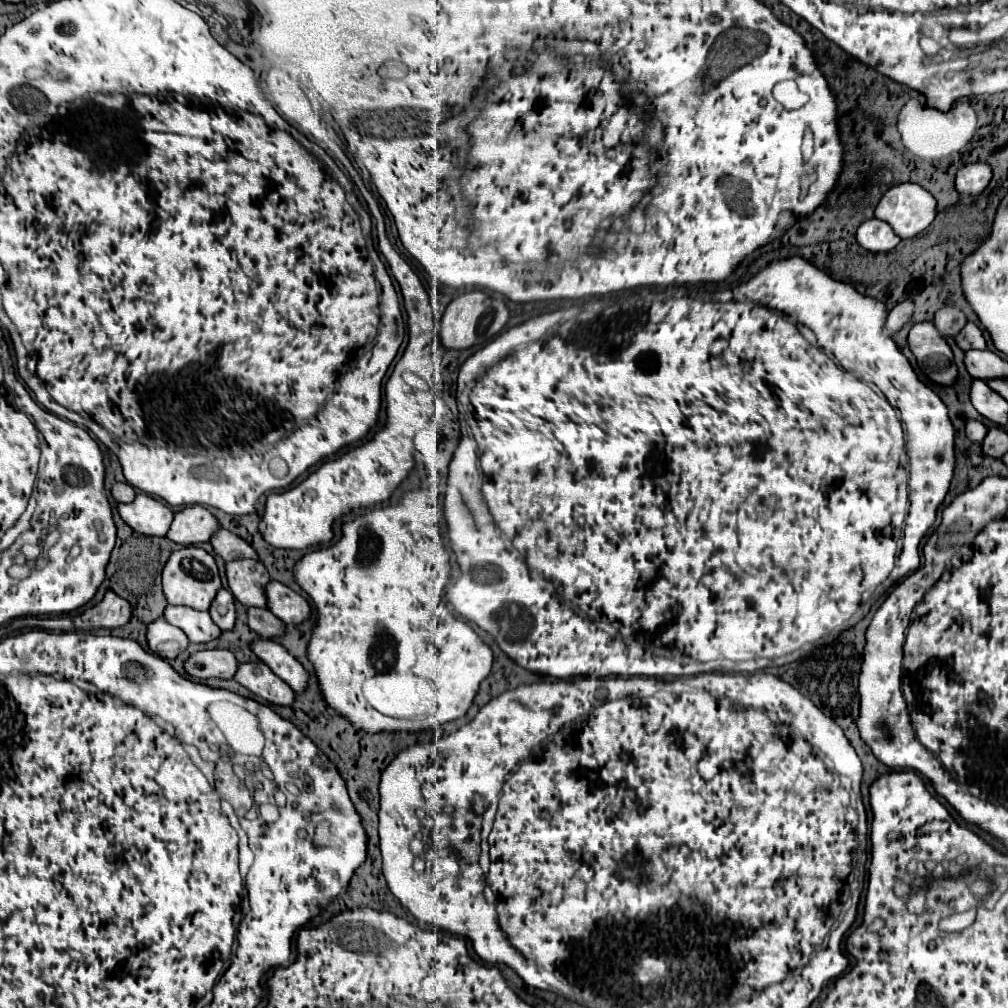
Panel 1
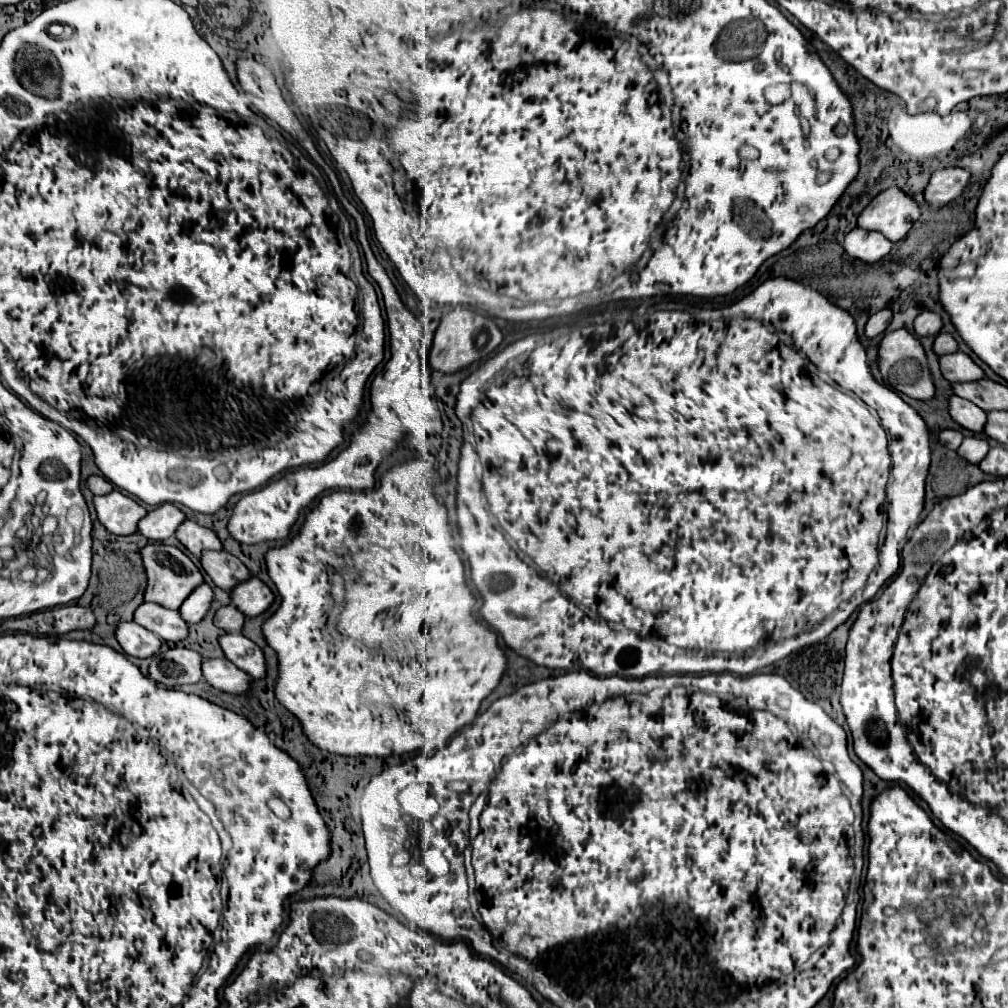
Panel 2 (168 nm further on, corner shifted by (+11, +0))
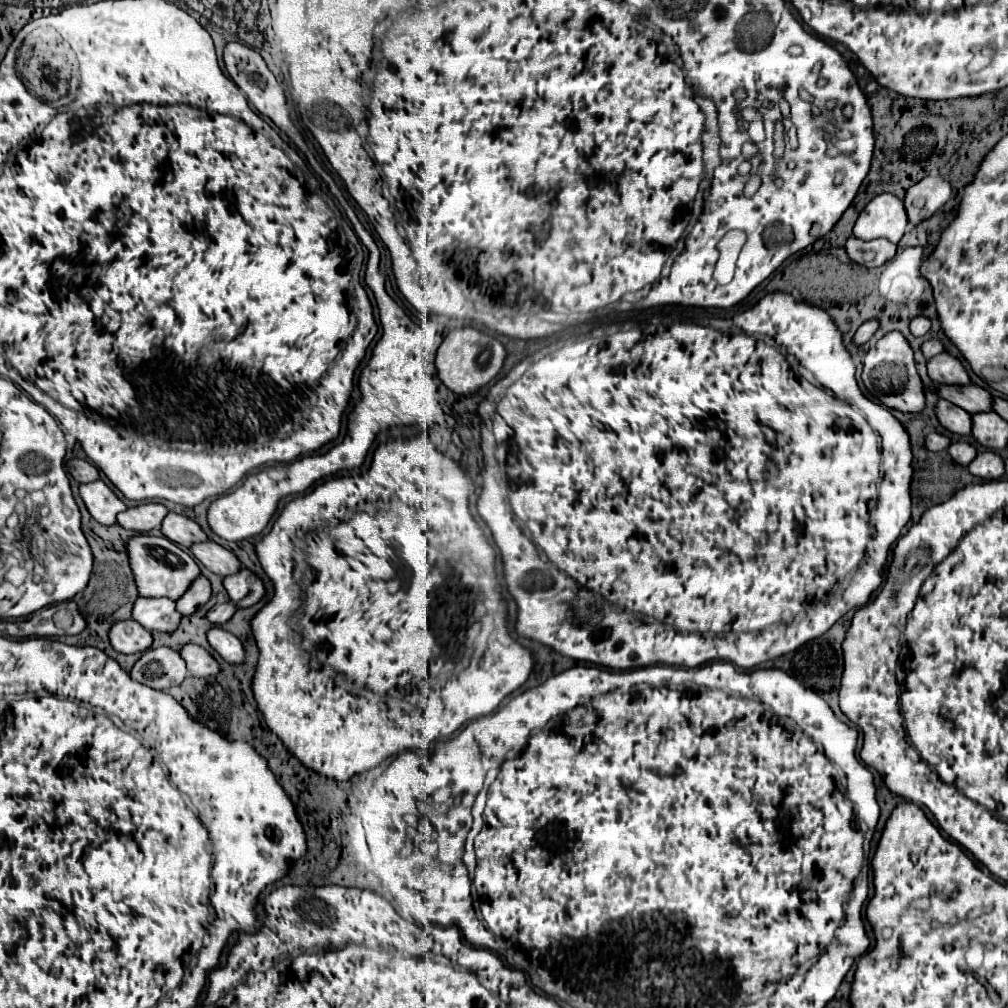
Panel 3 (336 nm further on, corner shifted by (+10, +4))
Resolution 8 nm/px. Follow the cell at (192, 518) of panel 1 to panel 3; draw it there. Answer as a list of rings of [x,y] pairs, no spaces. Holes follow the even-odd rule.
[[[150,502],[150,504],[142,504],[142,506],[128,508],[128,510],[120,512],[118,514],[118,524],[128,528],[128,530],[146,534],[146,532],[150,532],[154,528],[160,528],[166,514],[168,514],[166,506]]]

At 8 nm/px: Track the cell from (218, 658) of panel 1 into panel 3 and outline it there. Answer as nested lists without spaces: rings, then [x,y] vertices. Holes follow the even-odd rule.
[[[152,648],[142,654],[142,658],[130,670],[130,676],[142,684],[148,684],[156,690],[168,690],[182,684],[188,676],[186,662],[172,648]]]

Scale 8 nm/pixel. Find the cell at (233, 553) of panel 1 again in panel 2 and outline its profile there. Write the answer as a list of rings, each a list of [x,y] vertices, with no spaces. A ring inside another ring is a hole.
[[[191,520],[181,522],[175,536],[197,558],[201,556],[203,550],[219,550],[221,548],[221,542],[219,542],[219,538],[213,530],[209,530],[205,526],[199,526],[197,522],[191,522]]]

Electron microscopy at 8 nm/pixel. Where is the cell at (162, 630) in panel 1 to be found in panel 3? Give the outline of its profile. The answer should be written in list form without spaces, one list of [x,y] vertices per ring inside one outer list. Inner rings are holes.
[[[120,620],[110,628],[110,644],[122,654],[146,652],[152,646],[152,634],[136,620]]]

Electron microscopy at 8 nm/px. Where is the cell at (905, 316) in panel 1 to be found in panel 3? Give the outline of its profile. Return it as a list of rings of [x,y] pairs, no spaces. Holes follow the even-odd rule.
[[[872,318],[872,320],[866,320],[858,330],[856,330],[856,334],[854,334],[854,344],[864,344],[864,342],[868,342],[872,336],[874,336],[874,332],[878,330],[878,326],[880,326],[880,322],[876,320],[876,318]]]

